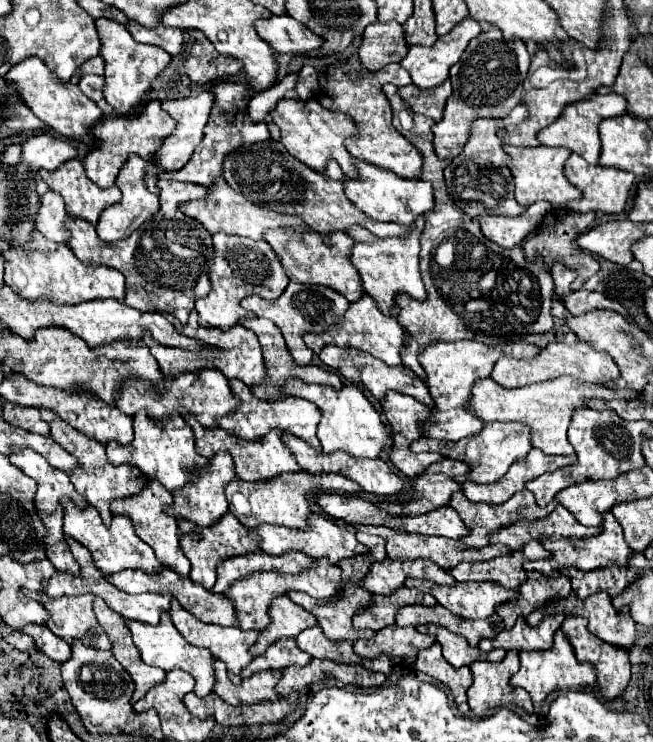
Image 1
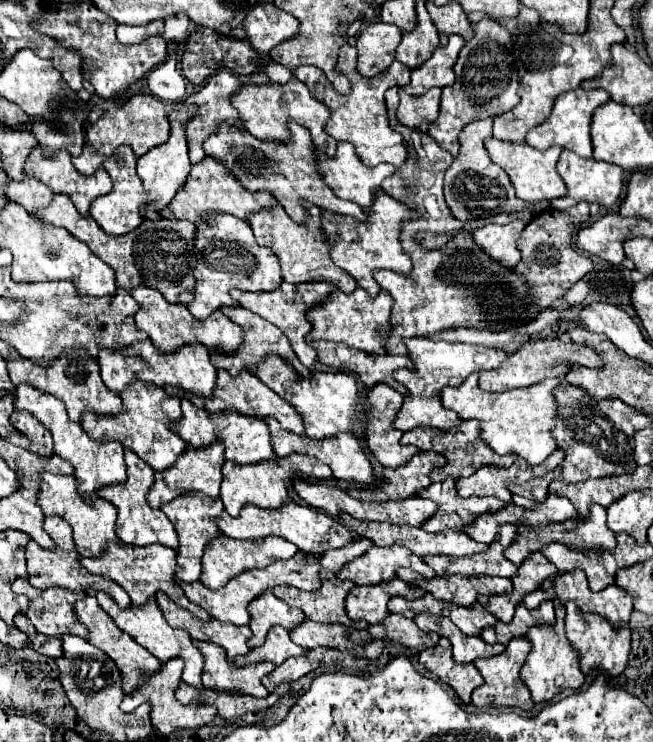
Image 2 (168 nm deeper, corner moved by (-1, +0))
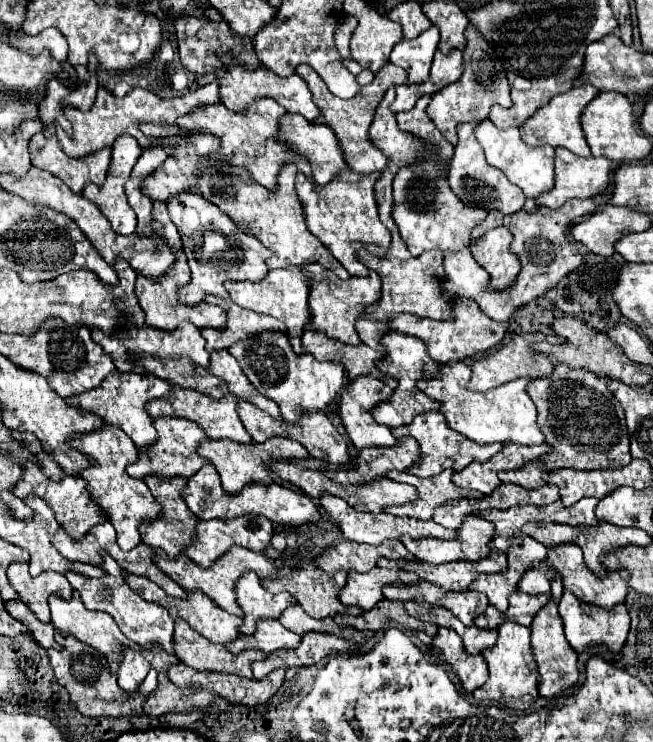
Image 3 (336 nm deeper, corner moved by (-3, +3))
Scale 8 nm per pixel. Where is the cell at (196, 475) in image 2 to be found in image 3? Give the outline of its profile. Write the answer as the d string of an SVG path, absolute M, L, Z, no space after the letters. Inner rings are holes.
M153 418L153 426L157 428L157 440L149 448L139 448L137 462L129 464L127 468L129 476L133 478L145 478L147 474L159 474L165 478L193 476L199 468L209 464L195 450L207 438L197 424L191 424L191 420L185 418Z

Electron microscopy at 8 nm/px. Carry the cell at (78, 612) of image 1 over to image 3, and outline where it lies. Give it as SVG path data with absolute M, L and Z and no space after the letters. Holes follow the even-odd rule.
M13 562L7 568L7 578L11 586L17 590L19 598L29 604L29 608L35 612L35 616L43 622L49 622L49 604L47 598L51 594L57 594L65 600L71 598L71 584L67 578L59 572L43 572L41 576L33 578L29 574L29 564L23 562Z

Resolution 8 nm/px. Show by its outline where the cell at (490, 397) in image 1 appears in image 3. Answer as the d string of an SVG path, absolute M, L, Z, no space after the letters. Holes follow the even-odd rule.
M463 362L445 364L439 366L439 374L433 378L421 378L417 380L417 388L425 394L429 394L433 400L441 402L441 414L445 416L445 422L449 428L461 432L469 440L475 440L479 444L491 444L491 442L515 442L515 444L543 444L545 436L537 426L537 412L535 404L531 402L527 394L529 378L517 378L509 384L497 386L487 392L471 392L467 390L467 382L471 378L471 368Z

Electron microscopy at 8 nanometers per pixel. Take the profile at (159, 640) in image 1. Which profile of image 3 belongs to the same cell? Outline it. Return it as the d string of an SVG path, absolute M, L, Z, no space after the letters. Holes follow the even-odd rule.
M101 552L101 568L105 570L105 576L101 578L85 578L81 574L75 572L65 572L65 578L69 580L69 584L73 586L73 590L77 590L81 594L81 600L85 604L87 610L101 610L107 612L115 618L115 622L119 624L121 632L133 640L135 644L141 644L145 648L159 644L165 652L173 652L173 618L169 616L169 612L165 608L159 608L153 602L143 600L139 594L135 594L127 582L121 576L121 568L119 564L105 552Z

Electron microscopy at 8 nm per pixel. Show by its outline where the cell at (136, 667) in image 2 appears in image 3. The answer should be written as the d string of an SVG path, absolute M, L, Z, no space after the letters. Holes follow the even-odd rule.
M73 592L71 600L63 600L59 596L49 596L49 606L51 606L51 622L55 624L55 628L63 634L63 636L75 636L77 640L93 646L97 652L101 652L113 674L117 674L117 668L121 664L121 656L123 656L123 648L129 646L129 648L137 648L137 644L133 644L131 640L125 638L125 634L117 628L117 622L111 618L111 616L105 616L105 612L89 612L83 602L81 602L81 596L77 592Z

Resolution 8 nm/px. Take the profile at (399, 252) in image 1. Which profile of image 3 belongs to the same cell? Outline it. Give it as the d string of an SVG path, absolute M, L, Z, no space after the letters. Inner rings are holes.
M297 172L297 196L301 200L303 212L305 212L305 224L311 234L315 234L335 256L337 262L341 262L349 274L353 276L367 276L369 268L363 266L355 254L359 250L373 252L377 256L383 256L389 250L389 230L381 224L375 196L373 196L373 186L381 174L371 172L369 176L361 176L353 172L353 176L337 176L333 184L319 186L307 176L301 176Z

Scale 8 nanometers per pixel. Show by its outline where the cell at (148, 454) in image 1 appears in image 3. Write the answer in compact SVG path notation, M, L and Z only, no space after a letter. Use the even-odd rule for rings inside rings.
M113 372L113 376L109 376L109 380L105 380L105 384L101 384L101 388L93 388L89 392L83 392L81 396L69 396L65 398L65 402L69 406L73 406L75 402L79 404L81 410L93 412L97 414L103 422L121 428L133 442L135 446L149 446L155 442L157 432L151 424L151 416L145 410L145 404L153 398L165 398L169 396L171 386L165 380L157 380L157 376L143 372L143 374L135 374L135 372Z

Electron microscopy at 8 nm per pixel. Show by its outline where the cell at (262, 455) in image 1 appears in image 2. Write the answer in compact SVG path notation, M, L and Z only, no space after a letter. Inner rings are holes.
M181 399L181 411L183 417L175 425L175 433L179 433L181 439L185 439L191 447L205 447L209 443L221 441L225 445L225 457L237 465L251 465L259 461L271 461L277 459L273 445L271 445L271 433L263 419L251 419L243 417L233 411L223 413L207 413L203 409L197 409L189 399Z

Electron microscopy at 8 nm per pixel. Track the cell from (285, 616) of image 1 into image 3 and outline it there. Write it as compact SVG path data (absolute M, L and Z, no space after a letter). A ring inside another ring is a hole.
M245 572L245 576L239 576L235 584L235 594L243 610L241 634L253 634L255 622L259 618L277 618L287 606L295 604L289 592L279 592L279 594L267 592L261 586L255 572Z

